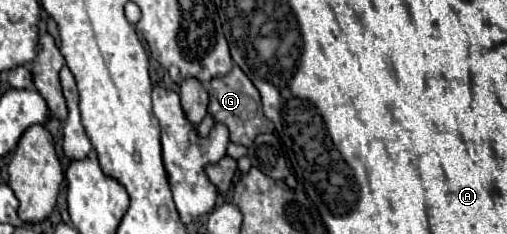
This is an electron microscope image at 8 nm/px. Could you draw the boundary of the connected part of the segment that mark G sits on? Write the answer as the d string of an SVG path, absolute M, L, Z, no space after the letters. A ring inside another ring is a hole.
M235 65L233 71L225 77L217 77L209 85L209 115L213 115L215 123L223 123L231 133L231 143L251 147L255 137L261 133L273 133L273 123L263 115L259 91L249 81L249 77Z

